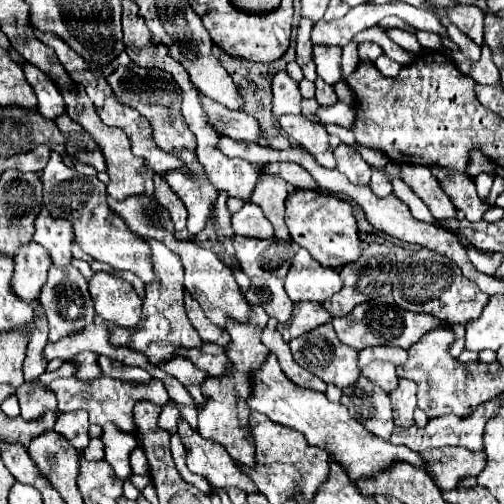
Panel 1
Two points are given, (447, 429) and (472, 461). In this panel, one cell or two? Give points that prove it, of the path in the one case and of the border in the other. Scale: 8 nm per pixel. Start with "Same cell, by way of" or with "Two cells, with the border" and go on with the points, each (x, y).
Two cells, with the border (421, 453), (428, 449), (440, 448), (443, 446), (462, 446), (466, 449), (472, 450), (473, 452), (484, 451)

